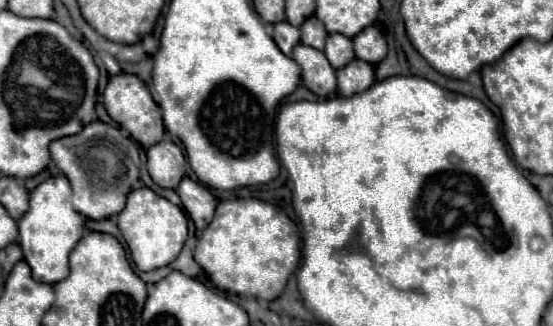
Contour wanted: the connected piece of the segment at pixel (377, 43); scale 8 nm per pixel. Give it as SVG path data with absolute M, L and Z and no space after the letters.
M375 26L361 30L353 38L353 44L355 44L355 56L369 64L379 64L387 56L385 36Z

